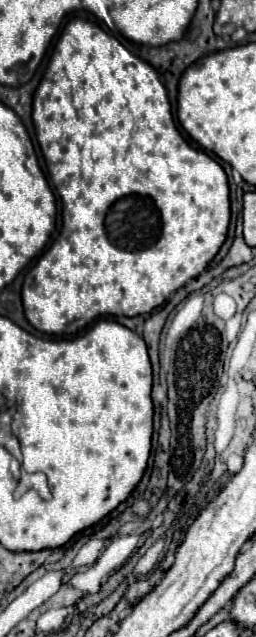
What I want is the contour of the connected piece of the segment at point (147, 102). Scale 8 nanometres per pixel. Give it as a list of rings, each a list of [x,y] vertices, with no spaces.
[[[72,19],[66,23],[54,53],[50,57],[50,63],[46,67],[46,73],[34,93],[34,105],[32,105],[32,121],[36,127],[36,137],[46,161],[46,169],[50,175],[52,185],[56,187],[60,199],[62,199],[62,229],[60,235],[54,239],[54,243],[48,247],[48,251],[36,261],[36,265],[26,273],[22,283],[22,305],[26,319],[44,333],[50,335],[72,335],[80,329],[84,329],[88,323],[92,323],[96,317],[102,315],[144,315],[160,307],[168,295],[176,289],[180,289],[186,281],[198,277],[206,265],[214,259],[214,255],[220,251],[228,221],[230,221],[230,201],[228,201],[228,177],[220,163],[216,163],[210,155],[206,155],[200,149],[194,149],[188,145],[188,141],[180,135],[180,131],[174,125],[170,103],[166,97],[166,89],[158,79],[158,73],[152,65],[142,61],[140,57],[132,55],[126,47],[120,45],[120,41],[106,31],[102,31],[98,25],[84,21],[84,19]]]

